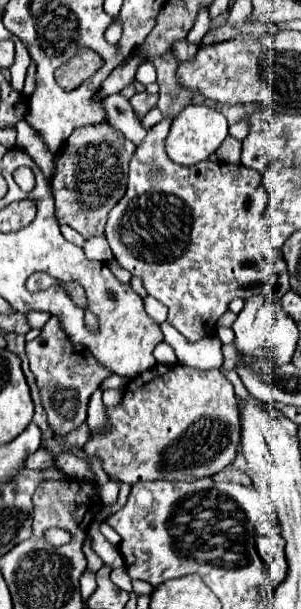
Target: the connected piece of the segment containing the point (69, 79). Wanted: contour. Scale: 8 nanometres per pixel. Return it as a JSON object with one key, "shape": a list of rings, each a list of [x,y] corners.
{"shape":[[[81,48],[73,60],[69,60],[57,70],[55,78],[65,90],[73,90],[81,86],[81,82],[91,78],[97,72],[97,68],[101,68],[101,64],[103,60],[93,50]]]}

